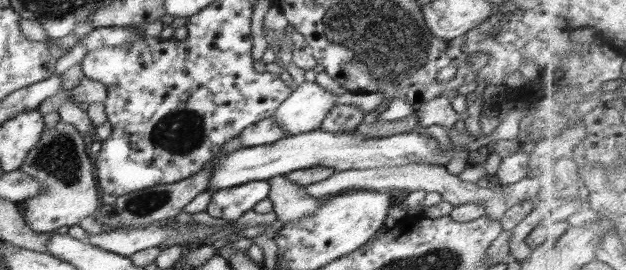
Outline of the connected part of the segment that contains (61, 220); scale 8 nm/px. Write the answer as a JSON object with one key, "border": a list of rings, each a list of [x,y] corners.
{"border":[[[60,120],[54,128],[45,128],[38,143],[26,154],[20,171],[38,179],[45,189],[40,195],[22,201],[26,208],[19,209],[25,222],[39,234],[54,232],[59,227],[78,225],[84,217],[94,215],[101,205],[96,179],[92,176],[94,167],[91,155],[86,152],[83,136],[72,124]]]}

